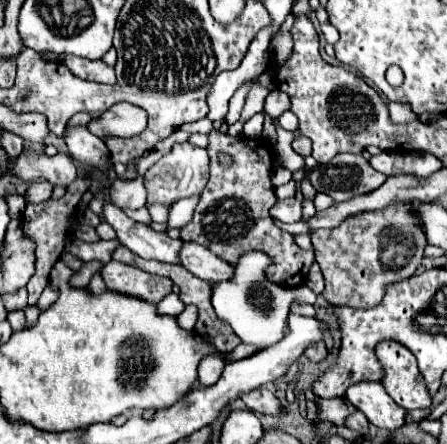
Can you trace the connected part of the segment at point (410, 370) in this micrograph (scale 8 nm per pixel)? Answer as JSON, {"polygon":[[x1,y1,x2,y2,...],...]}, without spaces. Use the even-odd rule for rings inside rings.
{"polygon":[[383,340,375,346,375,354,385,370,383,386,387,394,405,410,429,408,431,396,417,370,417,360,409,348,399,342]]}

